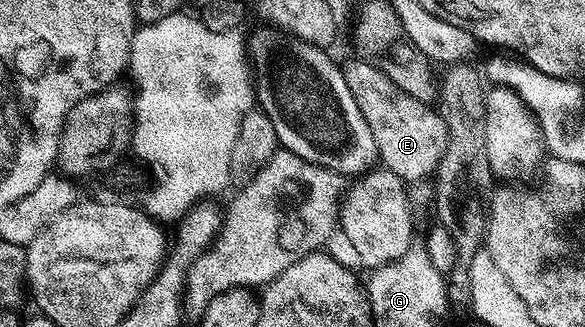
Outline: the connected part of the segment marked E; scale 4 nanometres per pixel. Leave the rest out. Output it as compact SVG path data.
M358 56L344 63L347 88L369 120L369 127L375 136L377 156L380 165L393 173L394 179L402 183L417 182L436 171L443 152L447 152L447 124L430 103L420 102L408 95L372 63Z

